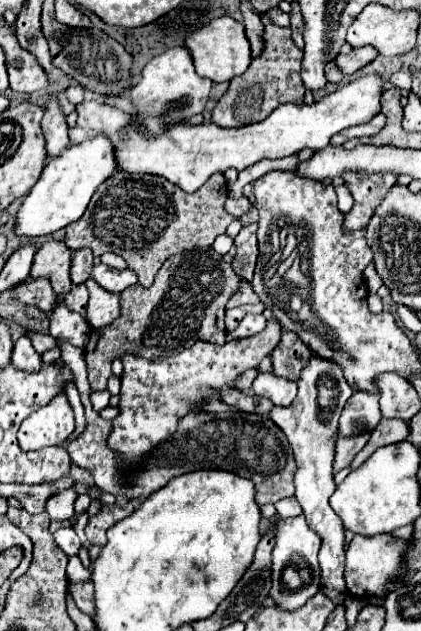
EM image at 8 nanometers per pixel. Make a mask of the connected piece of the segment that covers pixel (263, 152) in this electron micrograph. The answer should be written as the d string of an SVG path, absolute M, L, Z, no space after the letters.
M366 74L356 78L336 92L324 96L314 104L282 104L266 120L240 126L240 128L222 128L214 122L204 122L198 126L190 124L166 124L160 134L148 134L142 124L138 124L130 114L96 102L86 100L78 110L78 122L70 128L70 146L96 138L96 134L106 134L114 144L116 168L126 174L154 174L174 182L186 192L198 190L212 174L226 172L228 168L246 170L252 164L268 158L286 158L298 154L304 148L322 150L328 146L330 138L344 128L364 124L380 112L380 96L384 92L384 80L380 74Z

